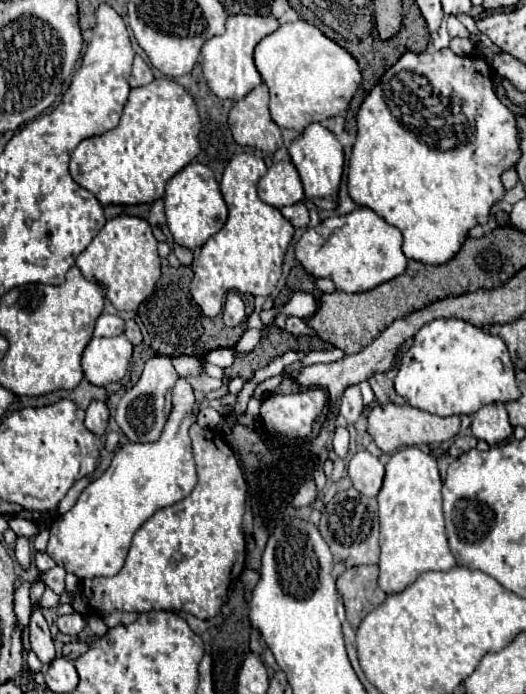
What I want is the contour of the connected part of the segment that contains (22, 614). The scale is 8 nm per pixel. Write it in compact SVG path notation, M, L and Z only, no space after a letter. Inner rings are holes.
M23 583L15 591L15 615L17 615L17 625L21 629L27 627L27 599L29 599L29 587L31 583Z

